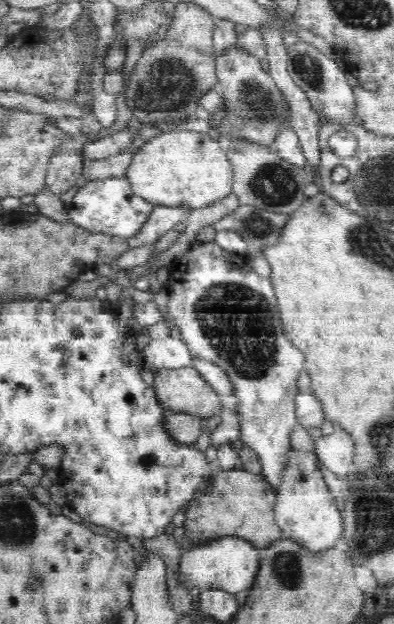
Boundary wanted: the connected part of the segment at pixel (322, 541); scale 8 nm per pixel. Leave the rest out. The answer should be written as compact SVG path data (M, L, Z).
M293 450L289 466L284 474L278 493L274 515L281 527L283 538L297 541L299 546L311 552L324 551L335 546L335 542L344 534L344 515L329 490L327 482L317 466L313 453Z

